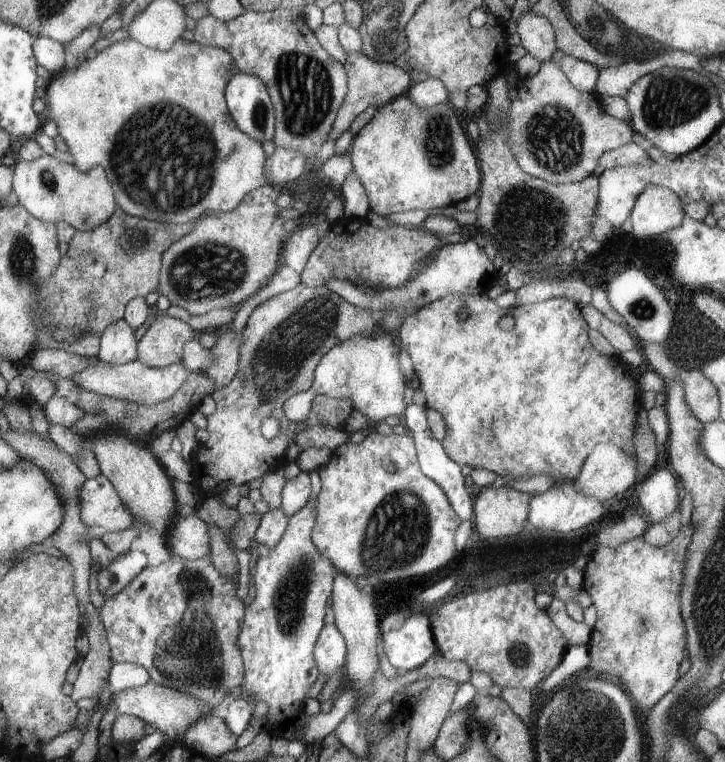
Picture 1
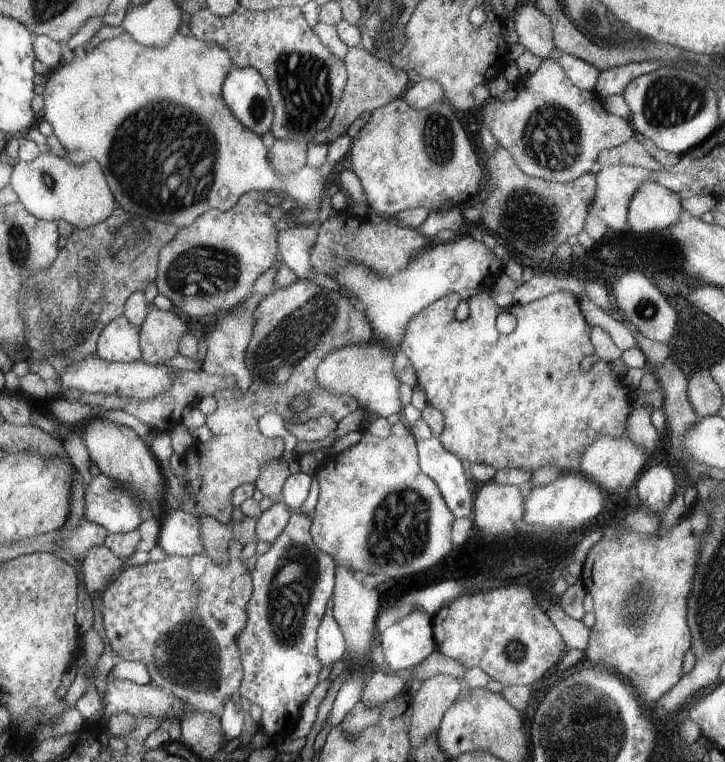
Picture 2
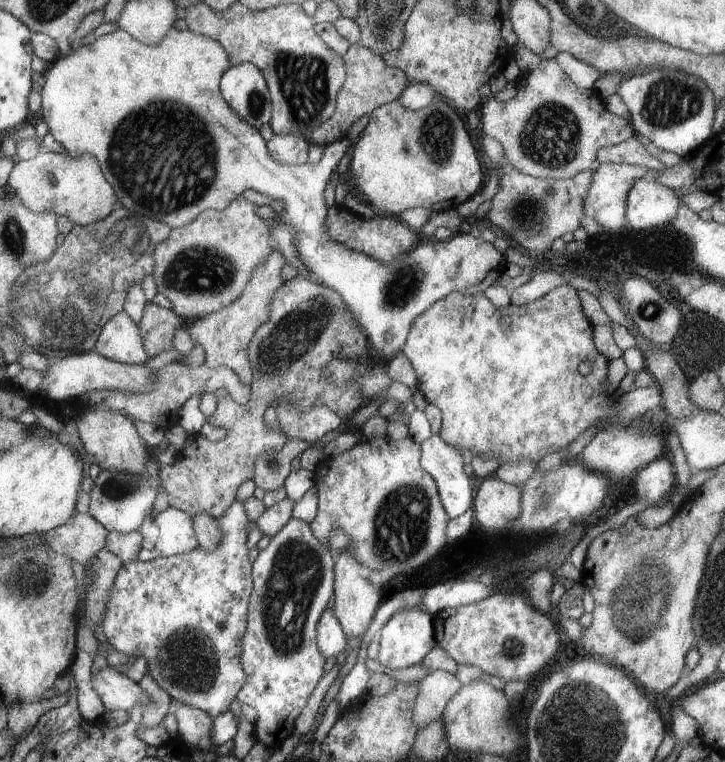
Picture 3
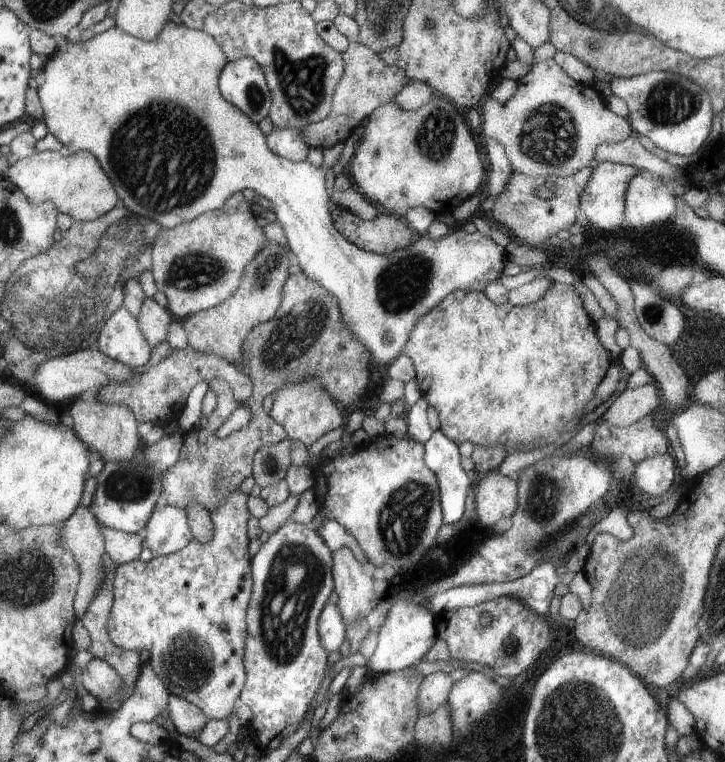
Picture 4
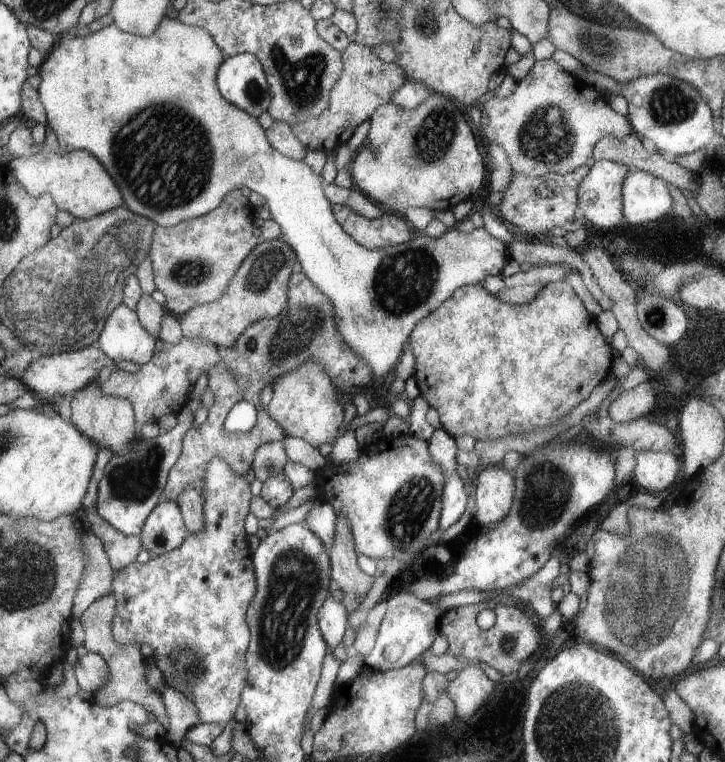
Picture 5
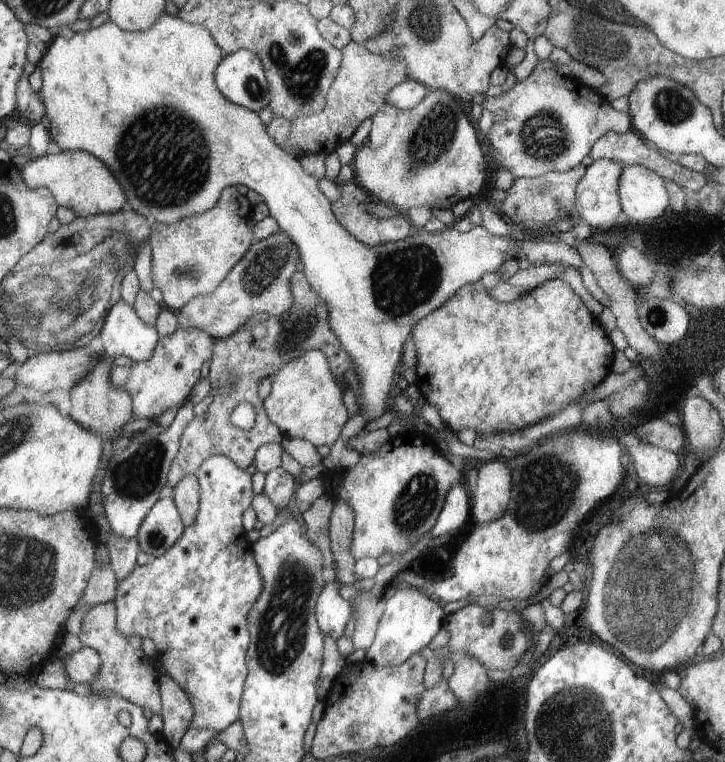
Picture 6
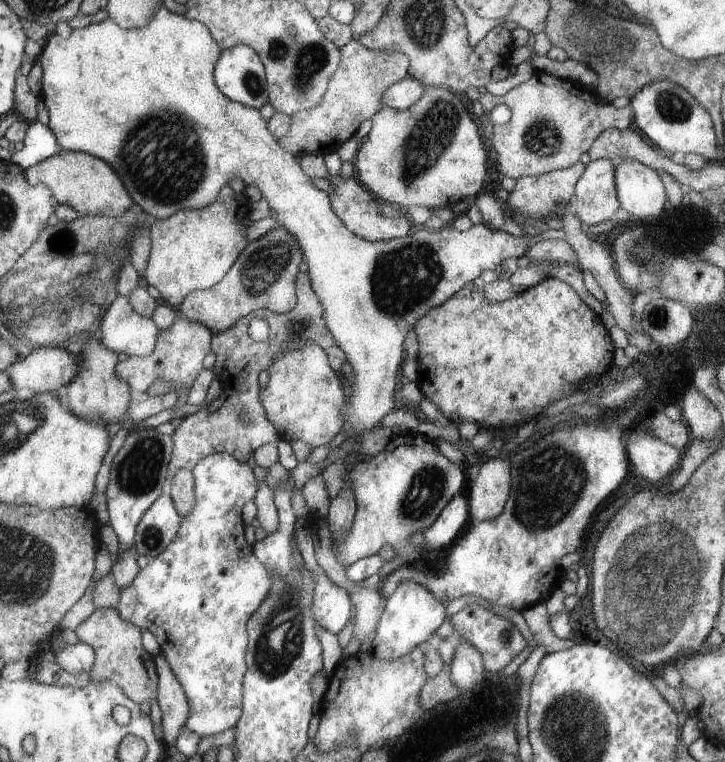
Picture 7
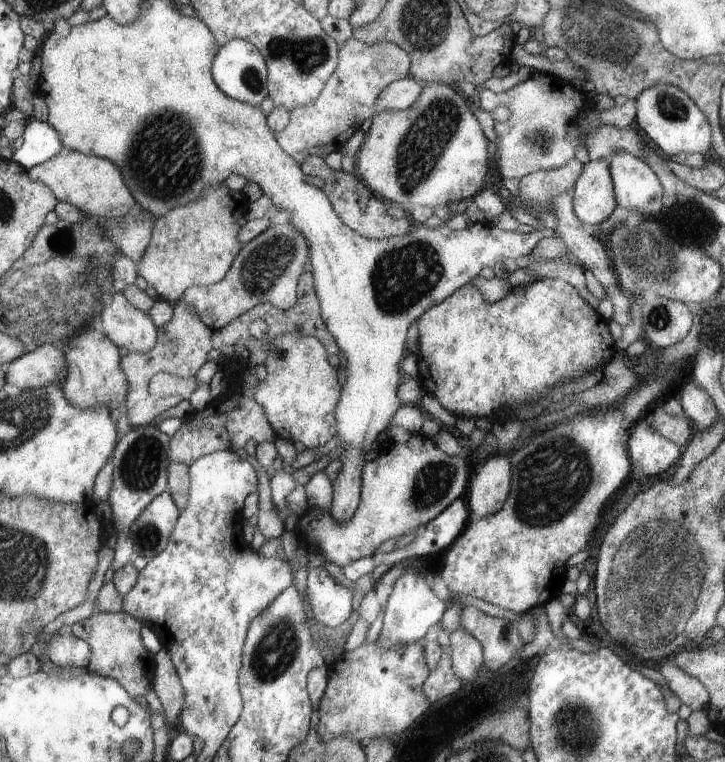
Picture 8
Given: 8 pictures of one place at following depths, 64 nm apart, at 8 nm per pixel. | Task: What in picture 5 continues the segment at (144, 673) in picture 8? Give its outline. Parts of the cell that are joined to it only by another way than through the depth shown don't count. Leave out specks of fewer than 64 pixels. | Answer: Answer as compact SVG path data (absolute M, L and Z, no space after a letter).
M107 594L105 598L97 598L95 602L89 604L89 608L83 612L83 616L79 618L81 626L83 626L83 632L85 632L85 640L83 640L83 646L87 650L87 654L99 654L107 668L109 668L109 680L91 696L91 700L103 708L113 708L117 702L135 702L135 704L141 704L145 706L155 718L159 724L165 726L165 730L169 728L169 718L167 718L167 712L165 712L165 704L163 700L159 698L159 694L151 692L149 686L145 684L145 678L143 678L143 670L145 670L145 658L141 656L141 646L133 644L133 646L123 646L119 642L113 640L111 636L111 620L115 618L115 598L113 594Z

